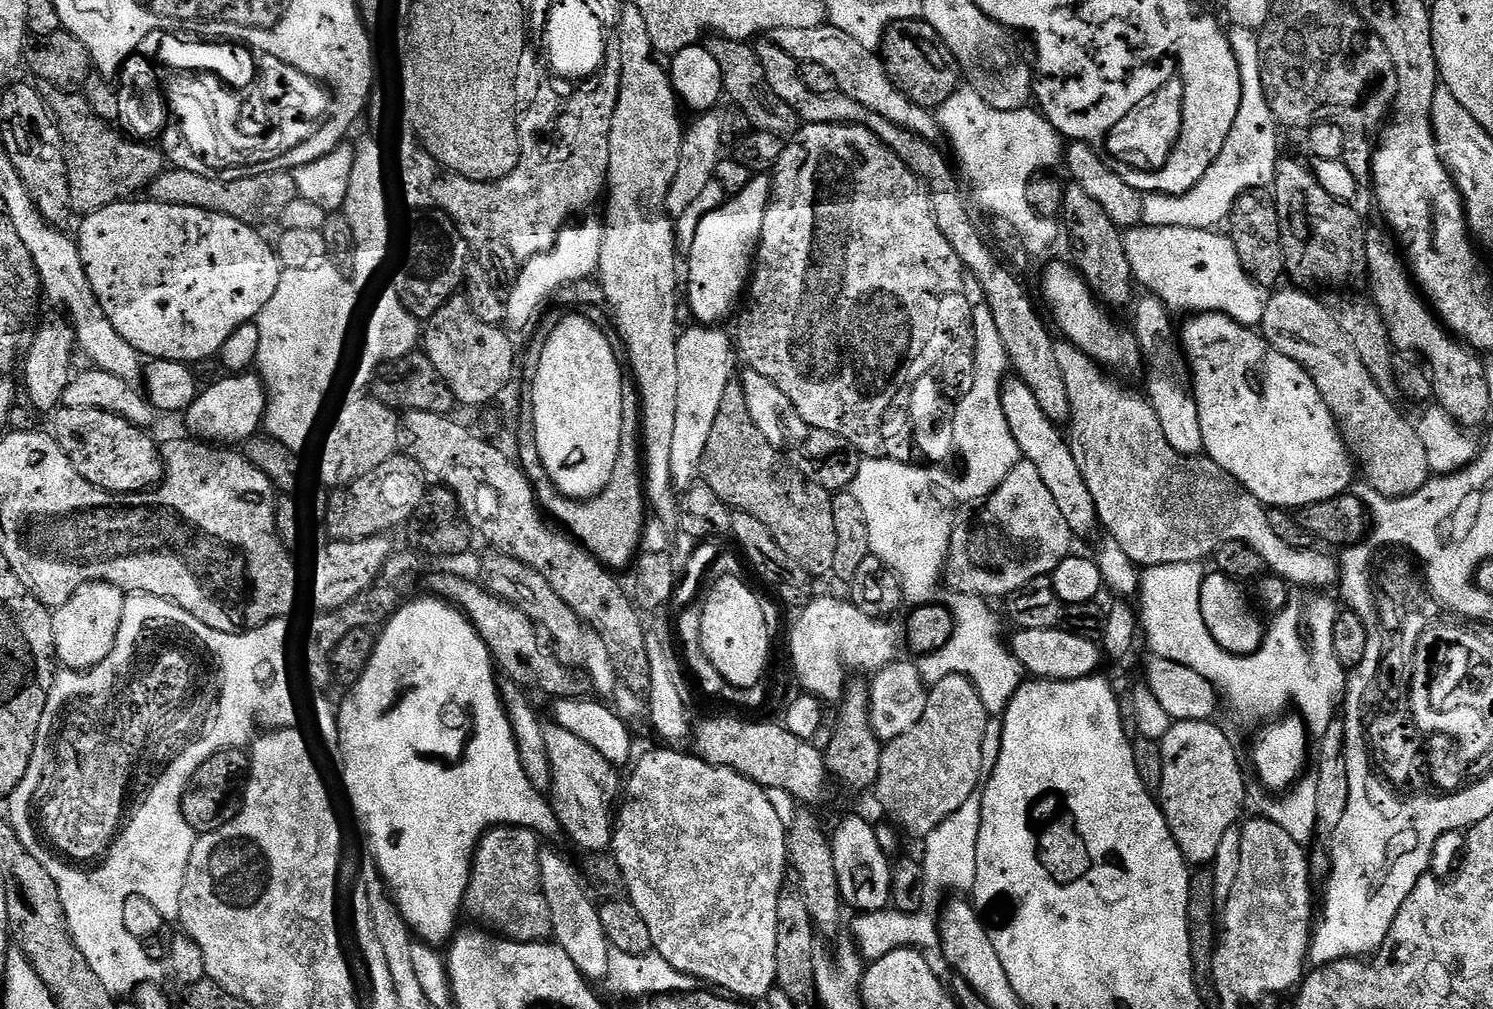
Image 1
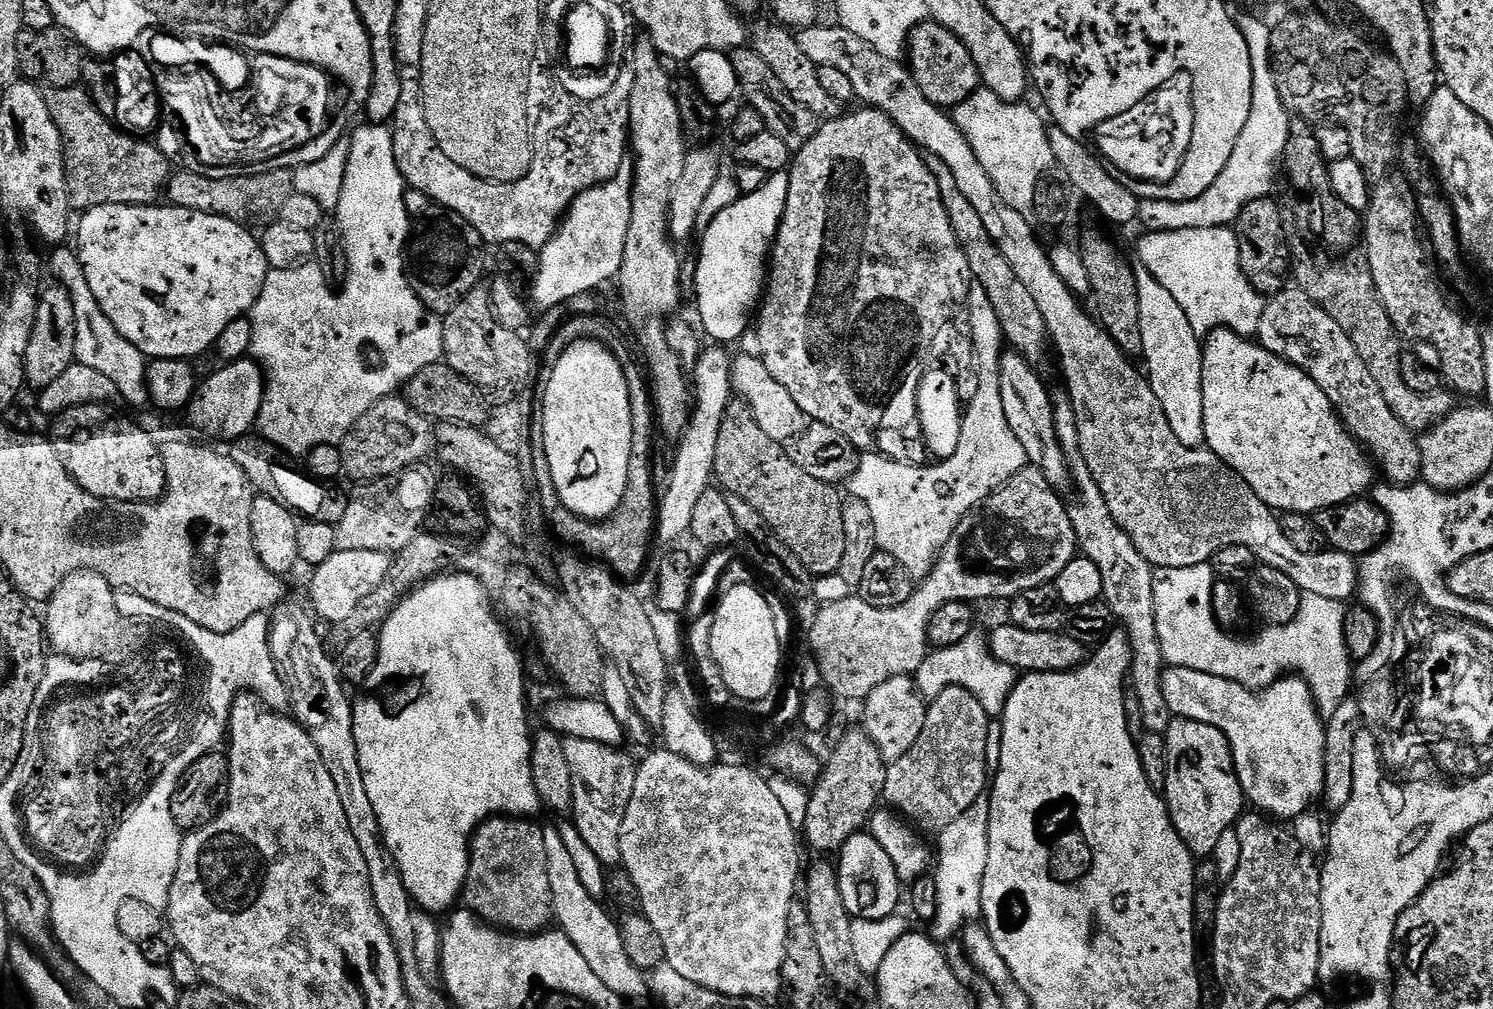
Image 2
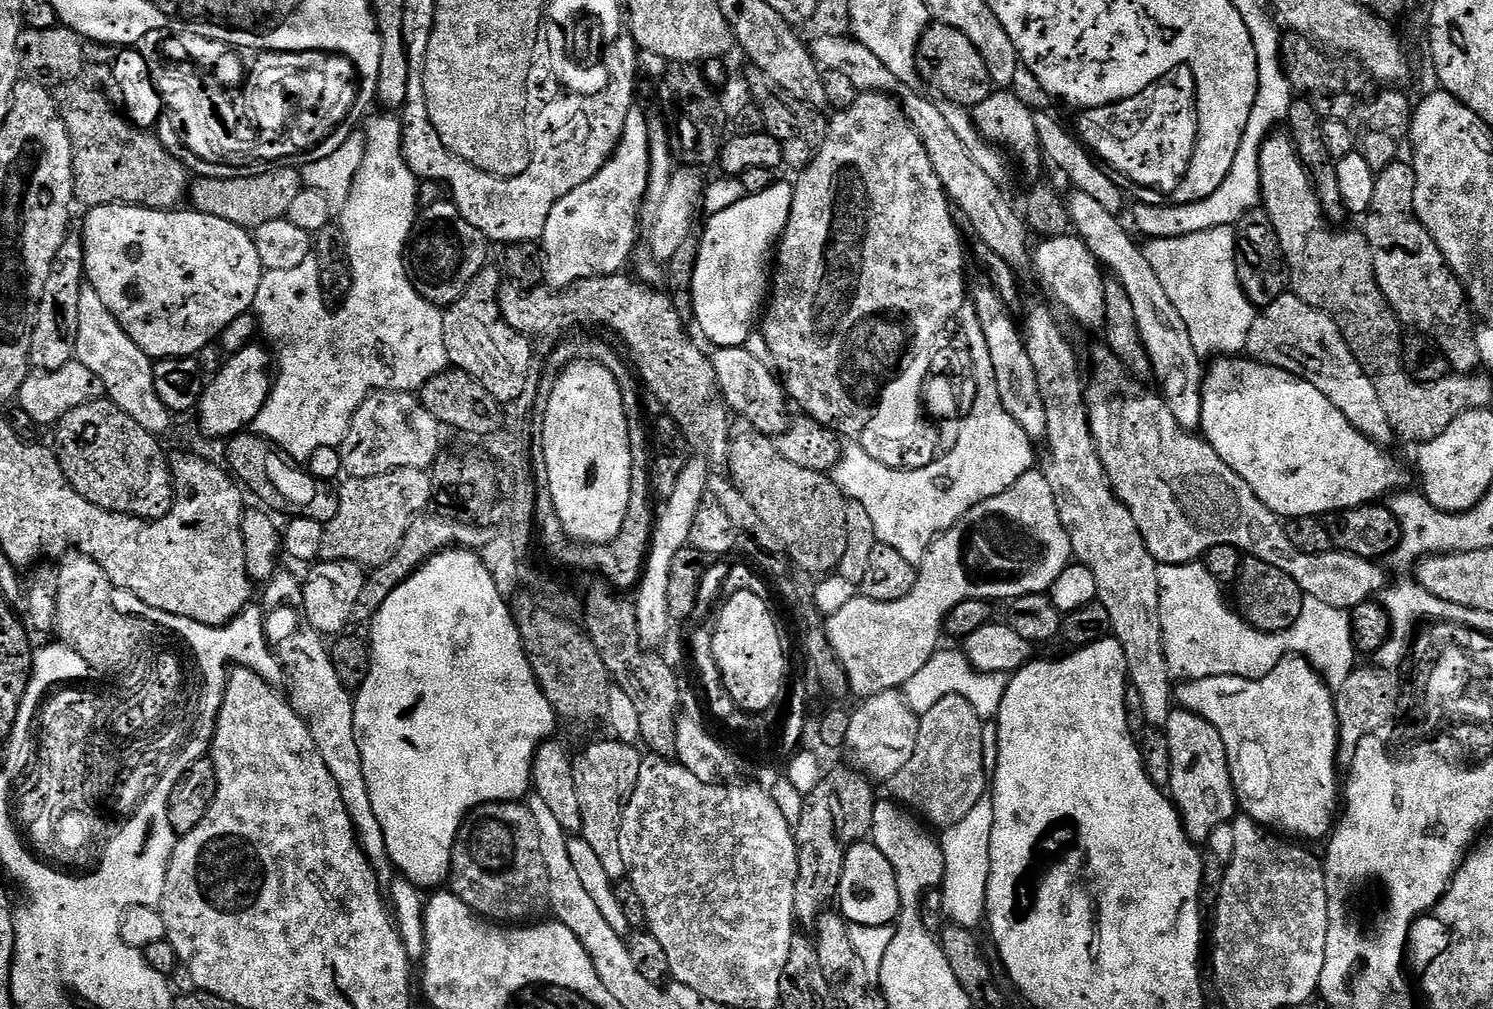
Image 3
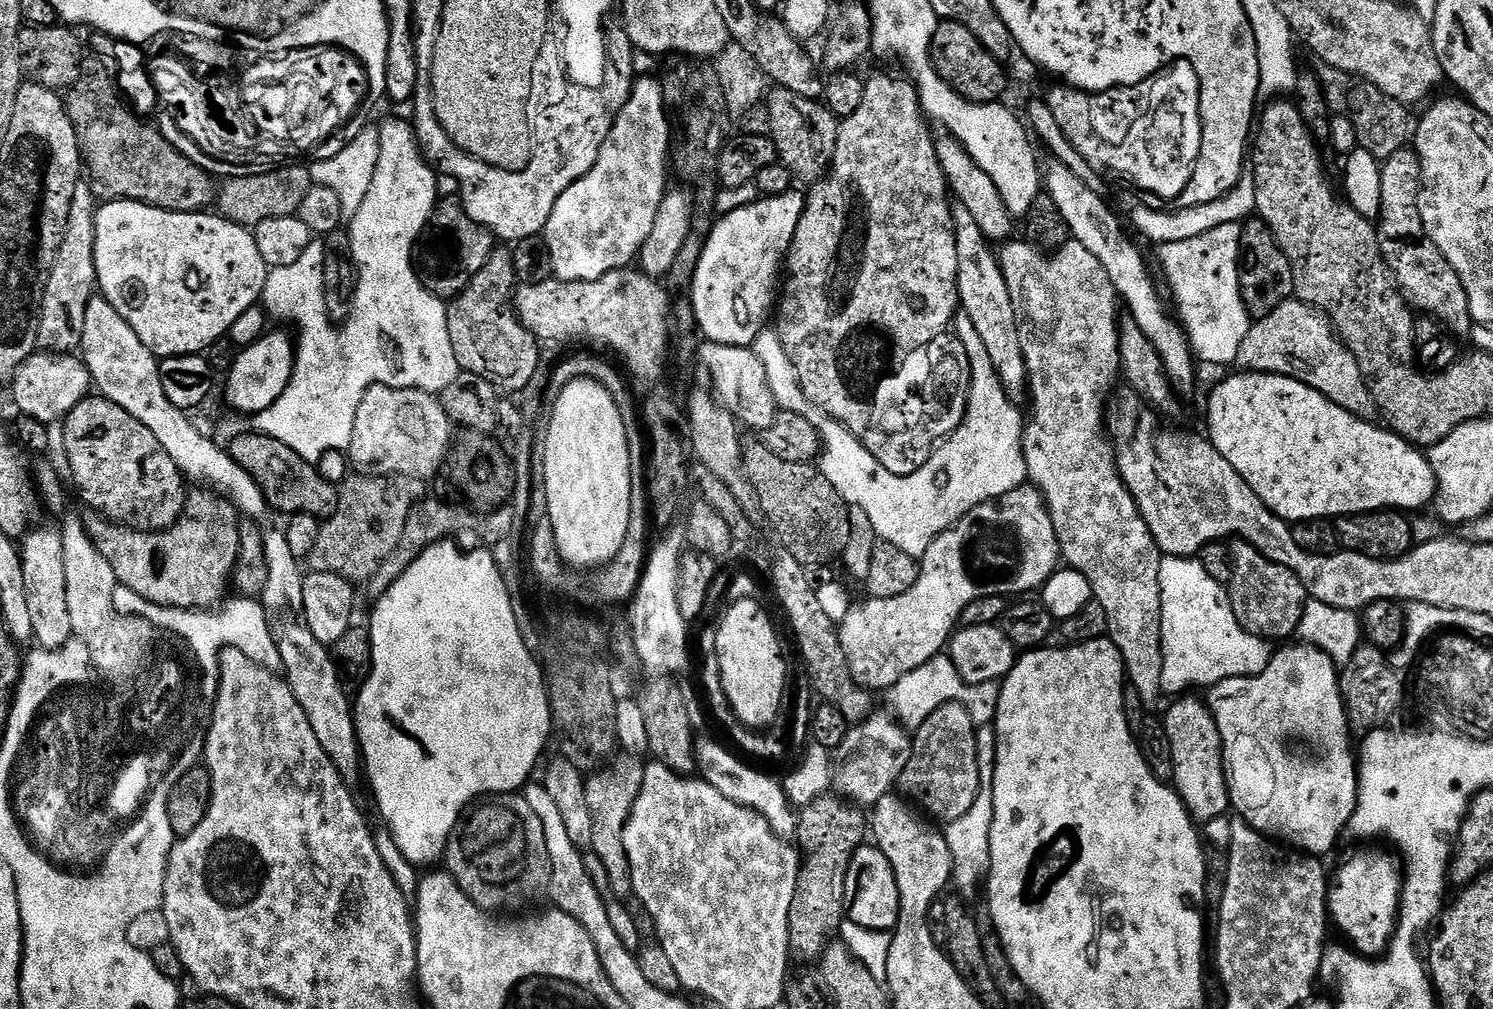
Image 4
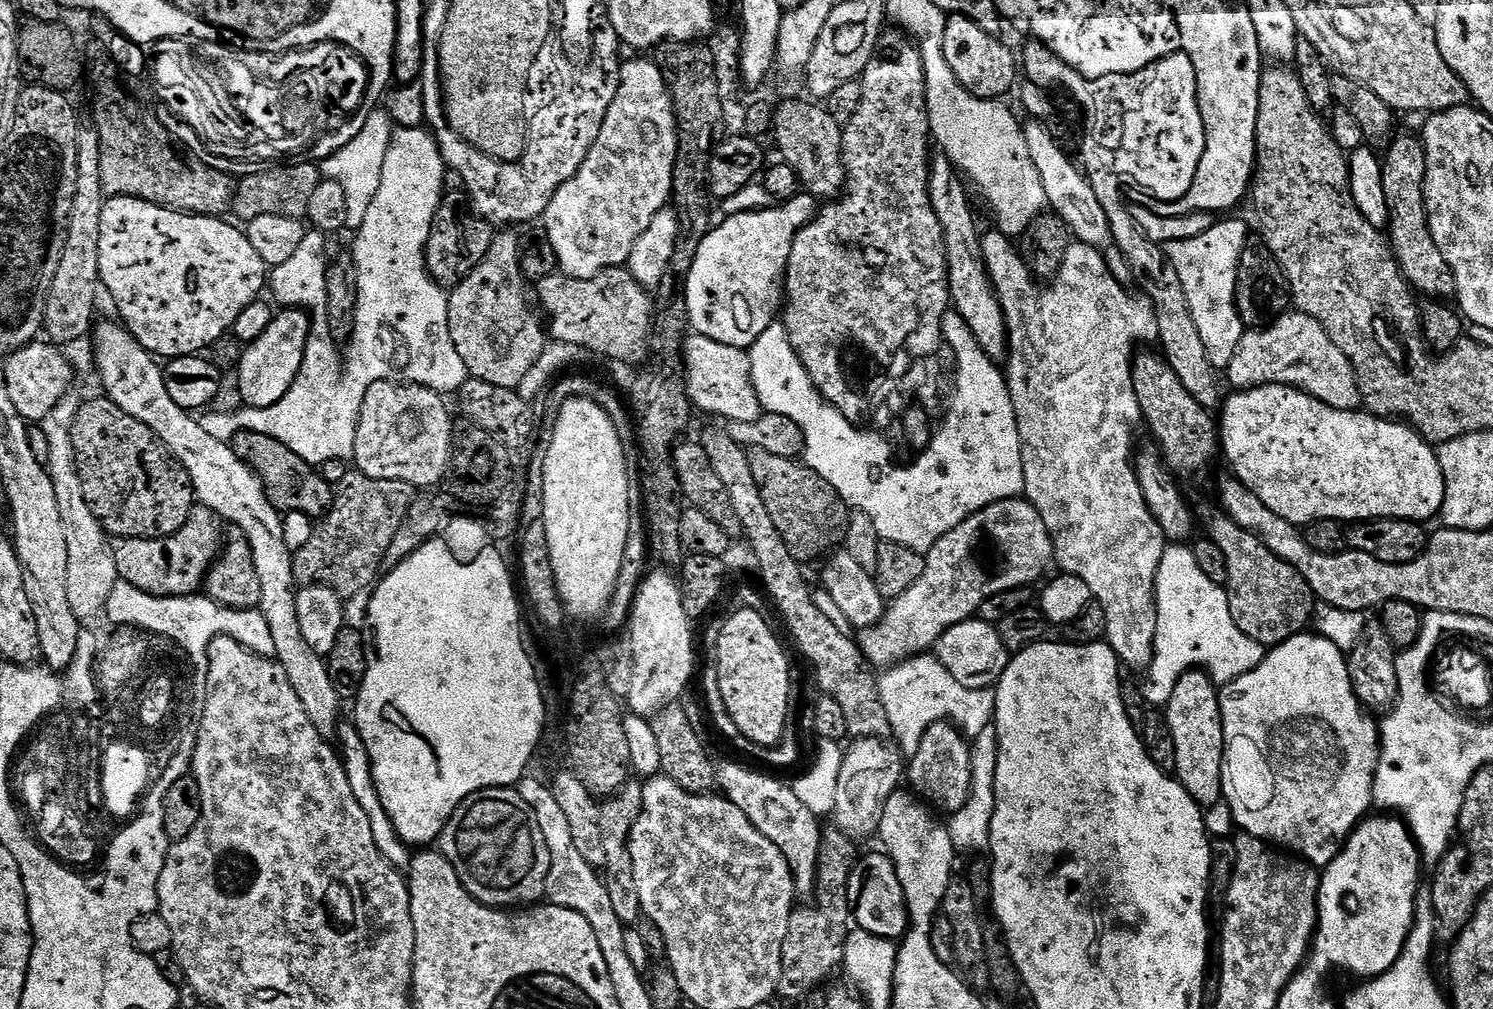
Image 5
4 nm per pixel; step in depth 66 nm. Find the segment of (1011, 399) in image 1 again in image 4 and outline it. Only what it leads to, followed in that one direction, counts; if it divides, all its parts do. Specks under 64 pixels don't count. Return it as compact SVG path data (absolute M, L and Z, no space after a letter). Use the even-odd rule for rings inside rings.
M953 203L952 222L954 224L954 238L958 248L958 294L960 295L960 308L970 316L973 326L978 330L978 338L982 338L982 343L986 346L988 357L994 370L1000 379L1000 387L1006 390L1006 394L1013 402L1023 401L1028 395L1028 371L1026 370L1026 360L1022 358L1022 342L1018 334L1018 322L1014 314L1014 306L1010 302L1010 290L1006 290L1006 278L1000 269L1000 262L993 245L982 234L978 222L970 215L970 210L966 206Z

